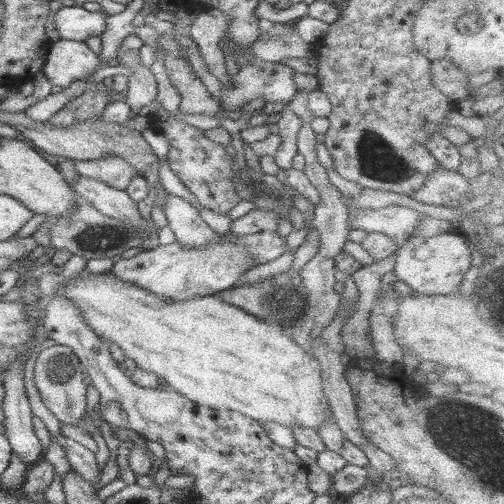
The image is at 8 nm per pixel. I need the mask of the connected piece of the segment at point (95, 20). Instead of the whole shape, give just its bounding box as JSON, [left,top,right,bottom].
[54,4,106,42]

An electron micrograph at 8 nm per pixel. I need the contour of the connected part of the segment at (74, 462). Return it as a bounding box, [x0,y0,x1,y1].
[51,435,100,484]

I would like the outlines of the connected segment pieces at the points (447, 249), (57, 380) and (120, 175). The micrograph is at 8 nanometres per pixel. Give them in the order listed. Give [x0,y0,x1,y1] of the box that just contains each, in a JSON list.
[[394,229,472,295],[34,345,86,425],[75,155,137,190]]

